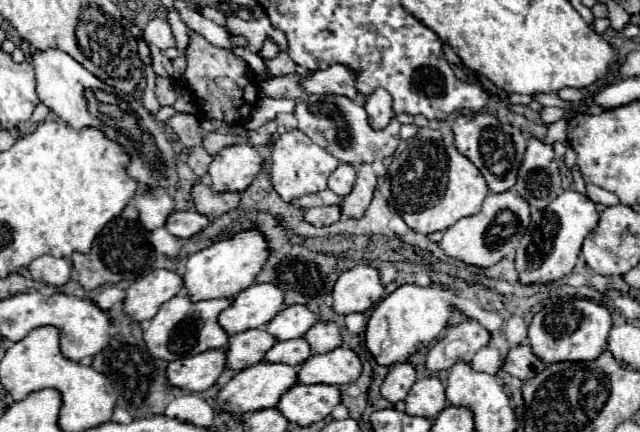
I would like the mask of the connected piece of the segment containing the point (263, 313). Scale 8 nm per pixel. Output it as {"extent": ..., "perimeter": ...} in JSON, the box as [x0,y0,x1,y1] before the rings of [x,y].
{"extent":[218,283,284,333],"perimeter":[[[254,283],[236,295],[228,309],[218,315],[218,325],[228,333],[242,333],[266,325],[284,309],[284,295],[272,283]]]}

